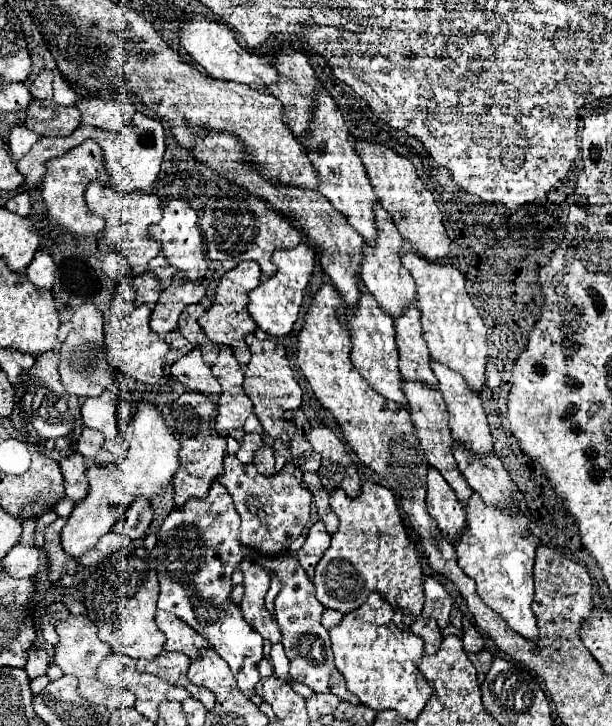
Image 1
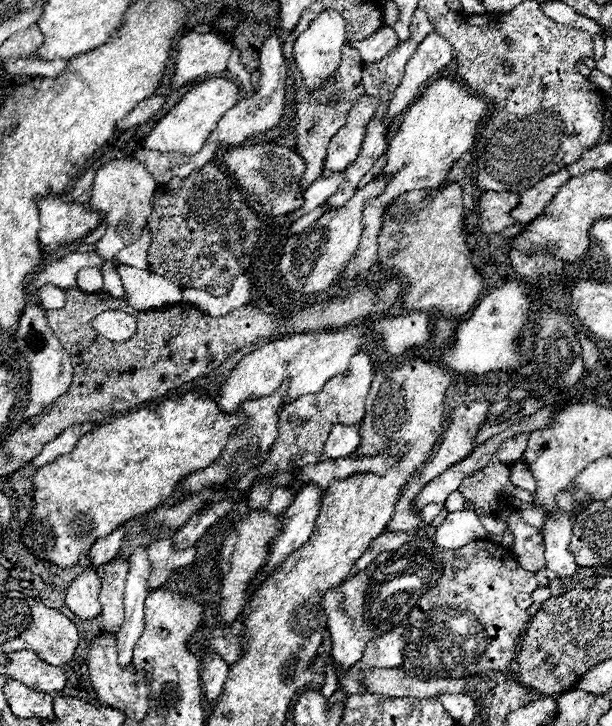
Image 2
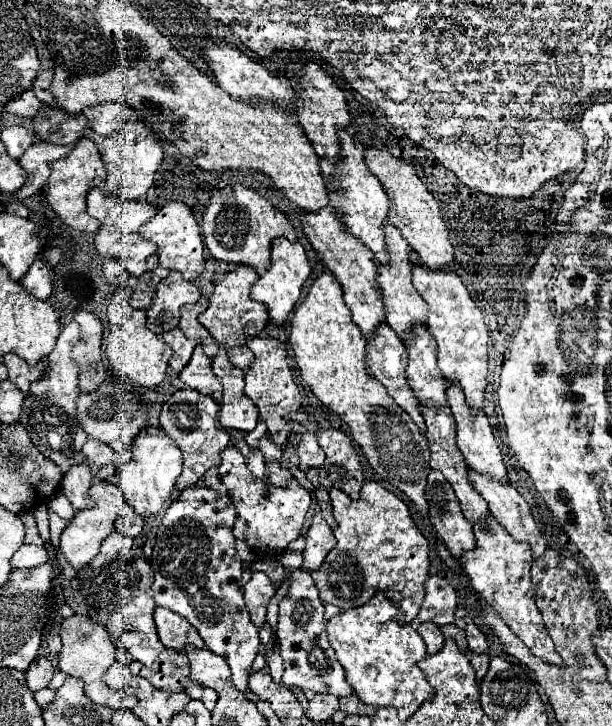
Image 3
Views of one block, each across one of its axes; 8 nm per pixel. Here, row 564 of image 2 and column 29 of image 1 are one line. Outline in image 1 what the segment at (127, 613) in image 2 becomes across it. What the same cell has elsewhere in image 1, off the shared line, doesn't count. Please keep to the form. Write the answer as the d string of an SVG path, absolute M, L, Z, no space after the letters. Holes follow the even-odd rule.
M14 126L12 132L10 132L10 138L8 138L8 148L10 148L10 154L14 158L22 158L28 154L28 150L32 148L32 144L38 140L40 136L32 130L28 130L26 126Z

